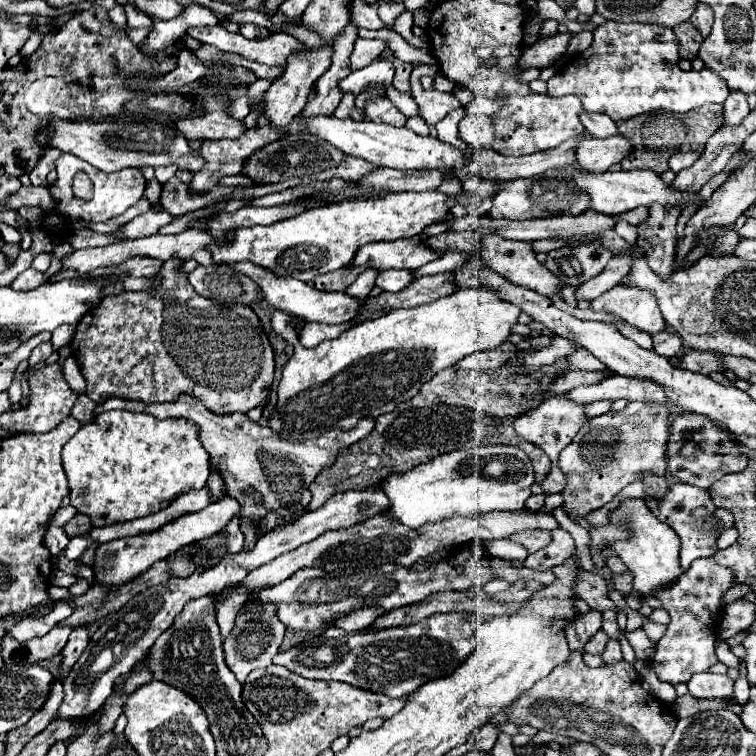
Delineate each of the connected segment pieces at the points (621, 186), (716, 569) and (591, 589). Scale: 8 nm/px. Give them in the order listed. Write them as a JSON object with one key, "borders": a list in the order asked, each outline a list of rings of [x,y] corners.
{"borders":[[[[565,165],[563,167],[571,179],[575,181],[575,185],[587,193],[589,197],[589,207],[597,213],[607,213],[607,215],[621,215],[625,211],[631,211],[639,205],[651,207],[653,203],[661,203],[661,205],[675,205],[679,201],[691,203],[697,195],[689,195],[689,193],[675,193],[669,185],[665,185],[661,181],[661,177],[653,171],[647,169],[635,169],[635,171],[603,171],[603,173],[591,173],[591,171],[583,171],[577,165]]],[[[707,557],[707,559],[699,559],[695,561],[687,573],[683,573],[673,585],[669,587],[663,587],[663,589],[657,589],[655,593],[651,593],[651,597],[659,599],[663,609],[669,613],[671,621],[667,623],[667,631],[665,635],[657,641],[655,645],[655,655],[651,659],[651,669],[655,671],[655,675],[661,679],[661,681],[667,681],[671,685],[677,685],[677,683],[687,683],[695,673],[701,673],[701,671],[707,671],[711,665],[715,665],[719,659],[715,655],[715,641],[717,641],[717,633],[715,633],[715,617],[719,615],[719,611],[725,607],[725,593],[735,587],[735,575],[731,573],[731,569],[723,567],[723,565],[717,565],[713,561],[713,557]]],[[[579,571],[575,577],[573,589],[575,589],[575,595],[581,597],[591,609],[597,609],[597,611],[613,609],[615,611],[615,605],[607,597],[607,583],[601,575],[589,573],[589,571]]]]}

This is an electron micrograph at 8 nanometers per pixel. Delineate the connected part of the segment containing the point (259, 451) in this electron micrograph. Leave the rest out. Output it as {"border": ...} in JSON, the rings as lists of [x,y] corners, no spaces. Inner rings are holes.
{"border":[[[181,393],[177,401],[169,403],[141,403],[141,401],[129,401],[129,399],[119,399],[119,397],[109,397],[101,405],[95,407],[95,415],[111,409],[123,409],[123,411],[133,411],[133,413],[147,413],[157,419],[167,419],[167,417],[185,417],[195,423],[199,423],[201,433],[199,439],[203,447],[209,451],[211,461],[219,473],[223,473],[223,483],[227,489],[227,495],[239,499],[243,505],[241,509],[241,531],[247,539],[245,549],[251,549],[255,541],[259,539],[257,525],[261,517],[267,515],[267,511],[275,509],[283,521],[281,525],[295,521],[297,517],[303,515],[305,505],[309,503],[309,483],[321,473],[321,469],[327,469],[335,463],[335,457],[339,455],[339,449],[345,449],[347,445],[353,445],[355,441],[367,437],[375,425],[371,417],[365,417],[359,421],[353,429],[349,431],[329,431],[329,437],[319,437],[313,441],[285,441],[279,435],[271,433],[271,429],[261,427],[259,423],[251,421],[245,413],[231,413],[231,415],[217,415],[211,413],[197,397],[191,397],[189,393]],[[247,487],[253,487],[261,493],[263,503],[257,505],[251,497],[247,497],[243,491]]]}

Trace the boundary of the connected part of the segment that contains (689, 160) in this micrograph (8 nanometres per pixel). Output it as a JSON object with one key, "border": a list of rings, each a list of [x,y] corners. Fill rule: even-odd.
{"border":[[[677,151],[677,153],[673,153],[673,155],[669,157],[669,167],[671,167],[675,173],[679,173],[681,169],[691,167],[697,159],[699,159],[699,153],[683,153],[683,151]]]}

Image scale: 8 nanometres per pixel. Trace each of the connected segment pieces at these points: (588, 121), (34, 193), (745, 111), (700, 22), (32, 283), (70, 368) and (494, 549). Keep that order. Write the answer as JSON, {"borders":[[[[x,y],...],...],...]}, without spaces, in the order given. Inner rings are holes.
{"borders":[[[[581,111],[579,119],[581,119],[583,127],[591,133],[591,137],[603,139],[603,137],[617,135],[615,121],[611,121],[611,117],[607,117],[605,113],[587,113],[587,111]]],[[[39,185],[39,187],[21,187],[17,193],[13,193],[7,199],[7,205],[11,209],[19,209],[23,205],[39,205],[45,213],[55,211],[55,201],[53,201],[49,189],[43,187],[43,185]]],[[[731,93],[725,101],[725,111],[723,111],[723,125],[739,125],[747,115],[749,115],[749,105],[747,97],[743,93]]],[[[699,3],[697,9],[695,9],[695,13],[691,15],[689,21],[691,21],[691,23],[697,27],[697,31],[705,37],[705,35],[711,31],[711,25],[713,25],[713,13],[711,13],[711,7],[705,5],[705,3]]],[[[27,269],[25,273],[21,273],[21,275],[11,283],[11,287],[25,291],[25,289],[35,289],[35,287],[39,287],[39,283],[45,283],[45,281],[49,281],[49,279],[45,279],[45,273],[35,271],[35,269]]],[[[67,357],[67,359],[65,359],[63,375],[65,375],[65,379],[67,379],[67,383],[69,383],[69,387],[71,387],[73,391],[77,391],[77,393],[79,393],[79,391],[85,391],[85,379],[83,379],[83,375],[81,375],[81,369],[79,369],[75,357]]],[[[499,539],[499,541],[485,541],[485,547],[487,551],[491,551],[491,555],[495,557],[505,557],[505,559],[517,559],[517,561],[523,561],[529,553],[525,547],[513,543],[513,541],[505,541],[505,539]]]]}

